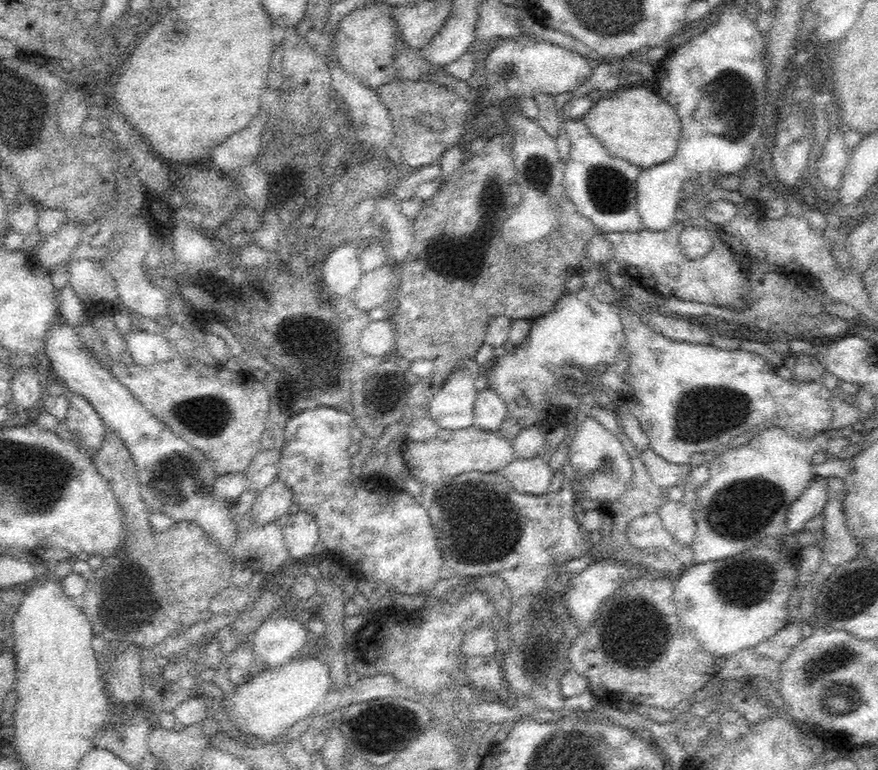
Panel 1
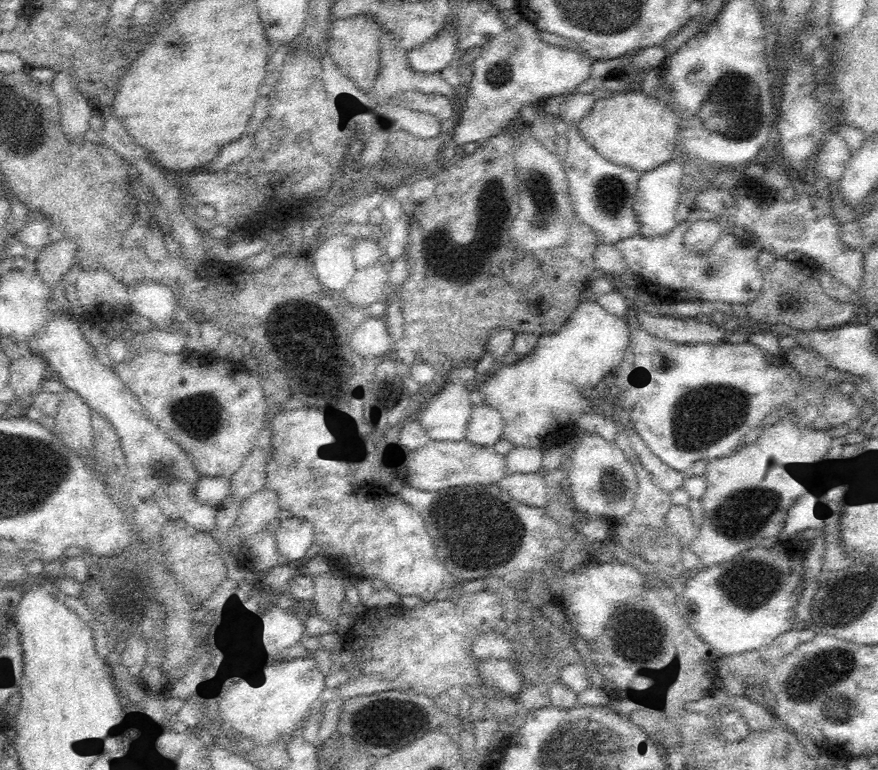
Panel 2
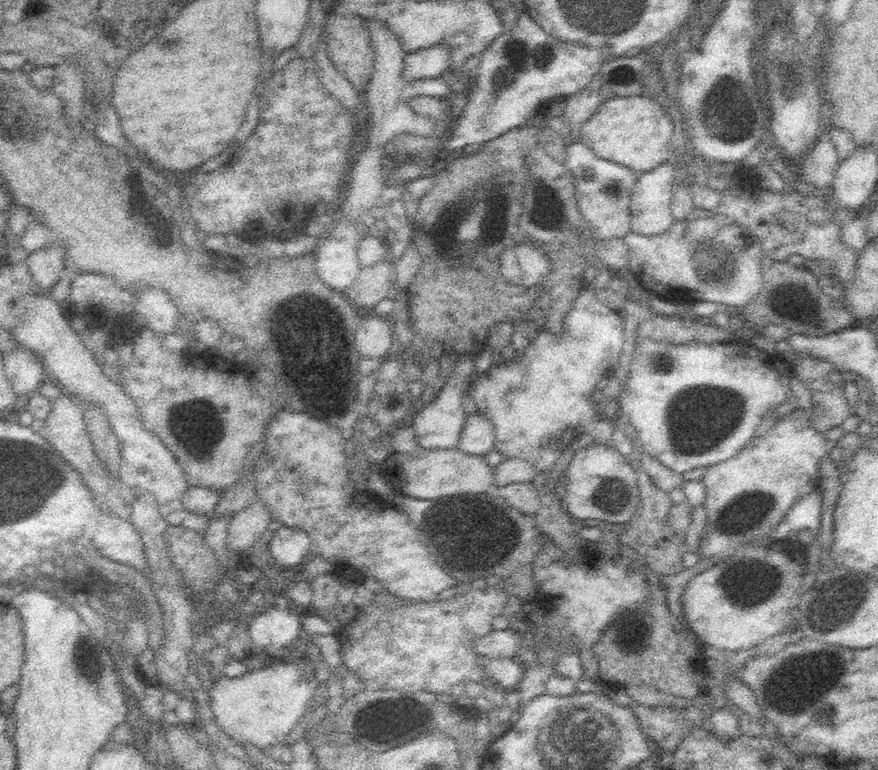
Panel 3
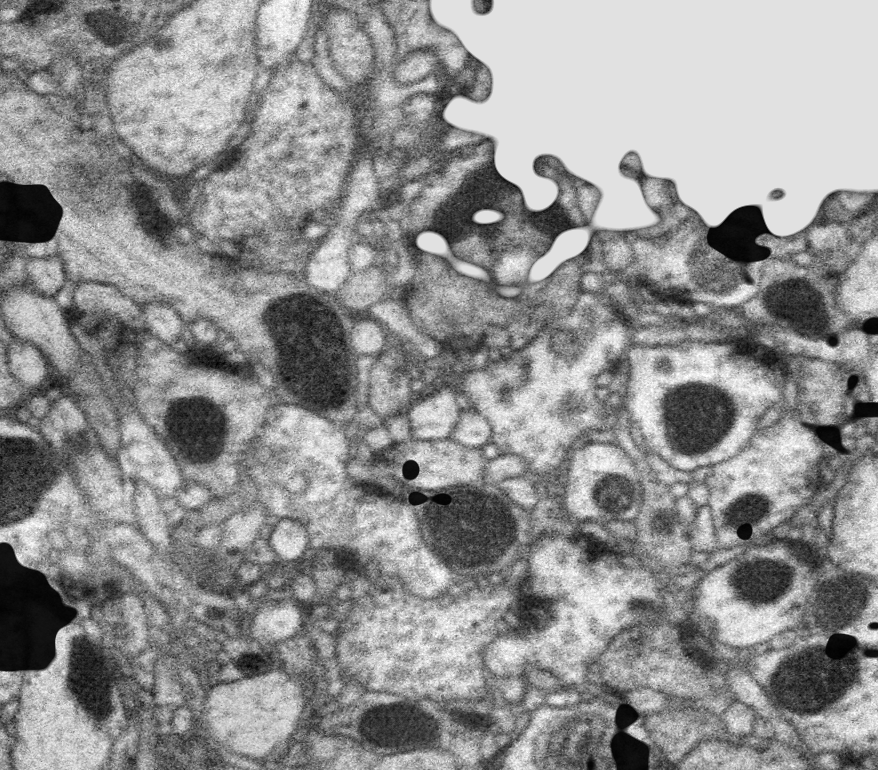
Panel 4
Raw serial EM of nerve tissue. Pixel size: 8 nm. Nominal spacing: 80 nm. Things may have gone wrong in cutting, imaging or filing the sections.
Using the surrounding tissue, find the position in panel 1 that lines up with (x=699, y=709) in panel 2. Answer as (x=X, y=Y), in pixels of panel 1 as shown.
(x=696, y=706)

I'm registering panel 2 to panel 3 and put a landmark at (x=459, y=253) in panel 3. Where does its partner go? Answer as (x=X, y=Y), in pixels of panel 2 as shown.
(x=455, y=258)

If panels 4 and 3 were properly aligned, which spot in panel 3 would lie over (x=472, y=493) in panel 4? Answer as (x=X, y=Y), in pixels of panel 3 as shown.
(x=470, y=502)

